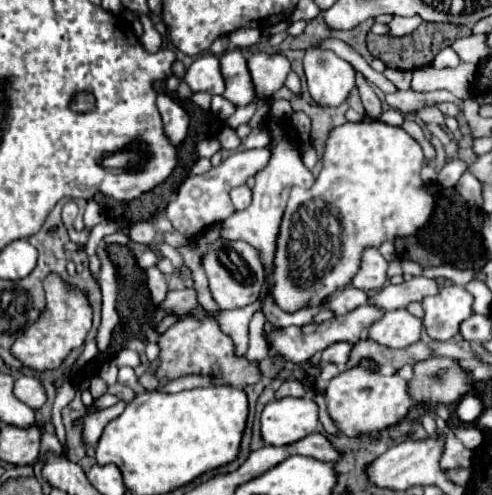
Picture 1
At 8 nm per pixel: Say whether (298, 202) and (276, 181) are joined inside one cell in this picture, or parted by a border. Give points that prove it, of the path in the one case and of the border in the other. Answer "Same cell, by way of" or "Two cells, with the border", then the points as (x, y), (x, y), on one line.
Two cells, with the border (270, 270), (273, 268), (273, 251), (276, 249), (277, 233), (279, 232), (284, 210), (287, 206), (289, 193), (293, 187), (312, 187), (316, 174)

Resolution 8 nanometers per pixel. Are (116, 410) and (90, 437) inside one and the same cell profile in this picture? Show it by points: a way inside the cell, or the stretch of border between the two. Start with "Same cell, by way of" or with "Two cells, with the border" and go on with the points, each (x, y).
Same cell, by way of (96, 428)

